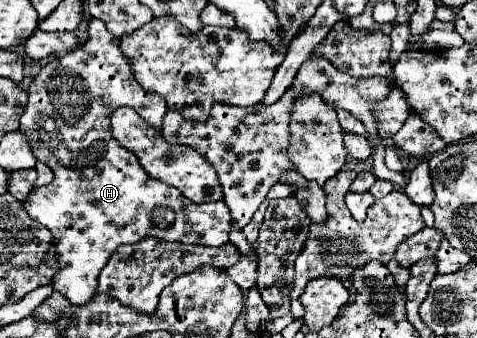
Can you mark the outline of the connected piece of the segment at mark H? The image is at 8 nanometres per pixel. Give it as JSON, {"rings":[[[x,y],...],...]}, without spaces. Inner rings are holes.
{"rings":[[[100,19],[88,21],[88,39],[68,51],[62,57],[52,59],[48,65],[40,69],[40,73],[32,79],[28,89],[28,105],[20,117],[20,131],[28,137],[34,155],[38,161],[44,161],[54,171],[54,179],[46,187],[36,187],[30,191],[26,201],[22,201],[26,213],[50,229],[56,239],[60,271],[56,273],[52,287],[60,291],[70,303],[86,305],[96,295],[98,275],[102,267],[108,263],[110,255],[124,243],[138,243],[144,237],[156,237],[162,241],[174,243],[192,243],[192,245],[208,245],[220,247],[230,239],[230,213],[224,201],[218,203],[192,203],[188,201],[176,187],[170,187],[158,179],[152,179],[138,157],[124,149],[112,135],[110,115],[116,107],[132,105],[140,117],[144,117],[150,125],[160,129],[160,121],[168,111],[164,97],[144,91],[138,81],[132,77],[132,67],[128,59],[118,51],[120,39],[112,35]],[[170,207],[176,211],[176,223],[170,229],[158,229],[152,225],[152,209]]]}

